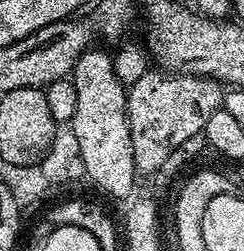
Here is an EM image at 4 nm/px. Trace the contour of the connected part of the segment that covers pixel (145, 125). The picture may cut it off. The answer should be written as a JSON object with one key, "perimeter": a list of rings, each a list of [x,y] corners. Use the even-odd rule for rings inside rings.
{"perimeter":[[[148,72],[129,86],[126,92],[126,111],[128,112],[128,128],[132,138],[134,168],[139,175],[152,176],[168,160],[168,155],[175,148],[180,148],[184,140],[203,133],[208,124],[208,116],[223,105],[224,90],[213,78],[200,78],[197,74],[180,74],[173,72]]]}

